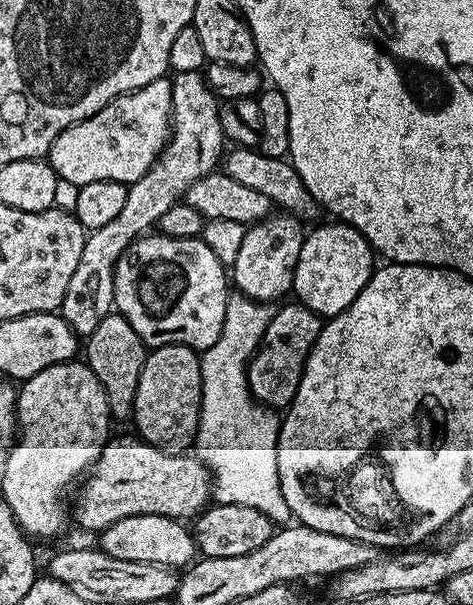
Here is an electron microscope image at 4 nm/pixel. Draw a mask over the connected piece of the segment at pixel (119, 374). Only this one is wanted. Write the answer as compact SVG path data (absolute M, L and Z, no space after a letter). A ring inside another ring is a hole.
M119 312L108 314L98 320L98 328L86 336L82 346L82 354L86 365L92 369L94 376L98 376L98 384L106 392L108 412L113 419L131 419L134 408L134 392L138 392L138 376L142 376L142 364L146 357L144 341L134 332L130 320L126 320Z

